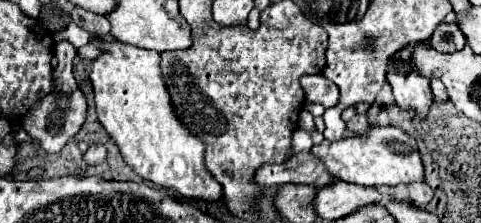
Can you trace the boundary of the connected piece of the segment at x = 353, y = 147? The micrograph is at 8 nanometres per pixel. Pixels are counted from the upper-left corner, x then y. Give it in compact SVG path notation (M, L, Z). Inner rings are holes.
M372 126L360 136L342 138L336 142L322 140L322 144L312 146L310 150L318 160L322 160L324 168L338 180L354 182L362 186L398 186L422 182L424 168L418 154L416 140L394 126Z

